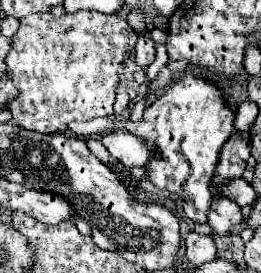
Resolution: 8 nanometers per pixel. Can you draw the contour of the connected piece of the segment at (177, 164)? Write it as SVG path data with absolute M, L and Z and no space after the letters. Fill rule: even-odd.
M181 74L175 84L159 90L153 104L145 108L139 124L125 124L125 128L137 138L143 138L143 142L155 144L157 152L145 166L147 174L159 190L181 196L183 212L193 222L207 220L207 210L213 200L209 182L215 174L221 148L233 134L233 118L233 110L227 108L221 92L213 84L191 74Z

